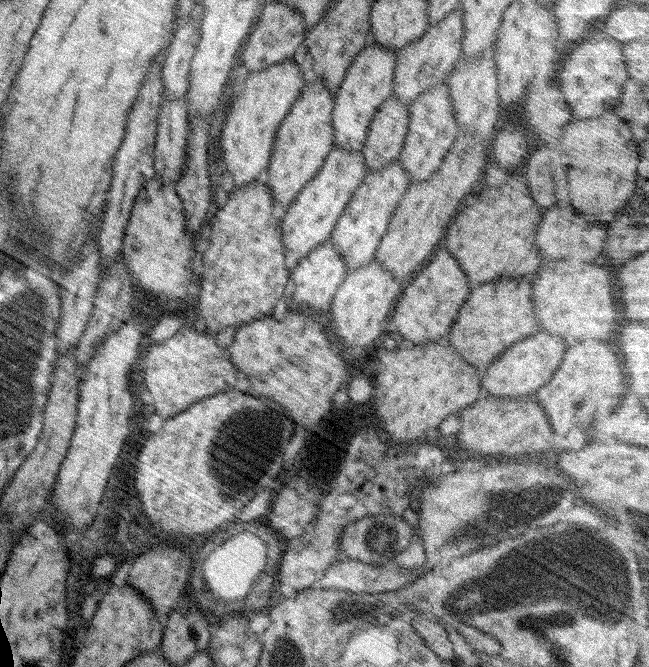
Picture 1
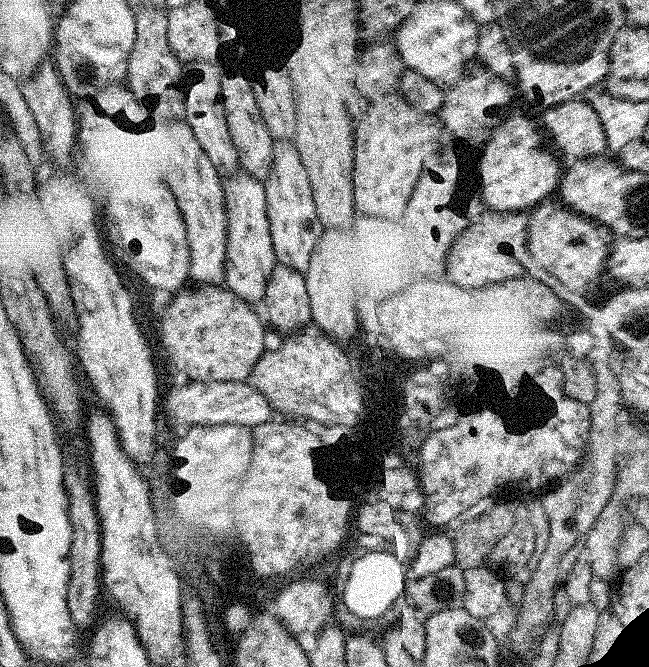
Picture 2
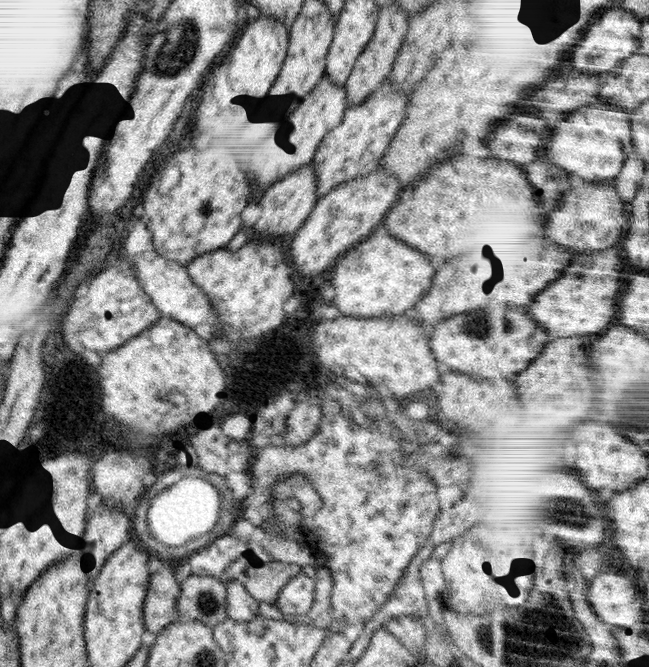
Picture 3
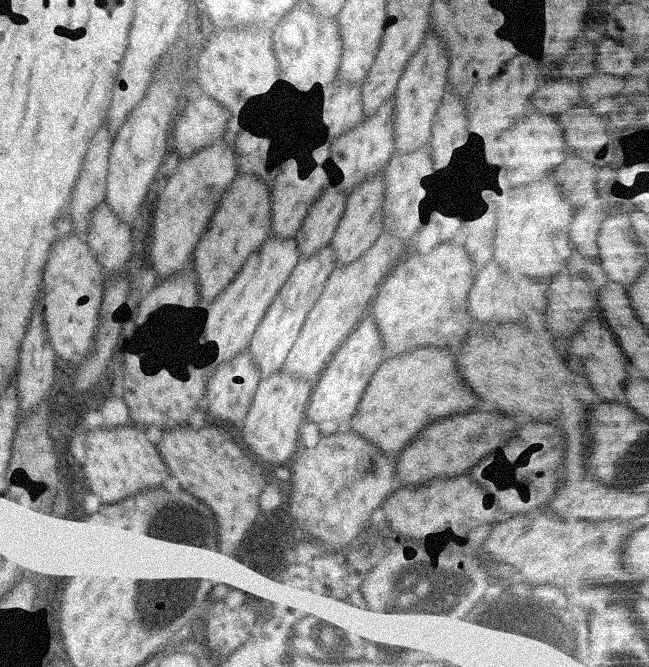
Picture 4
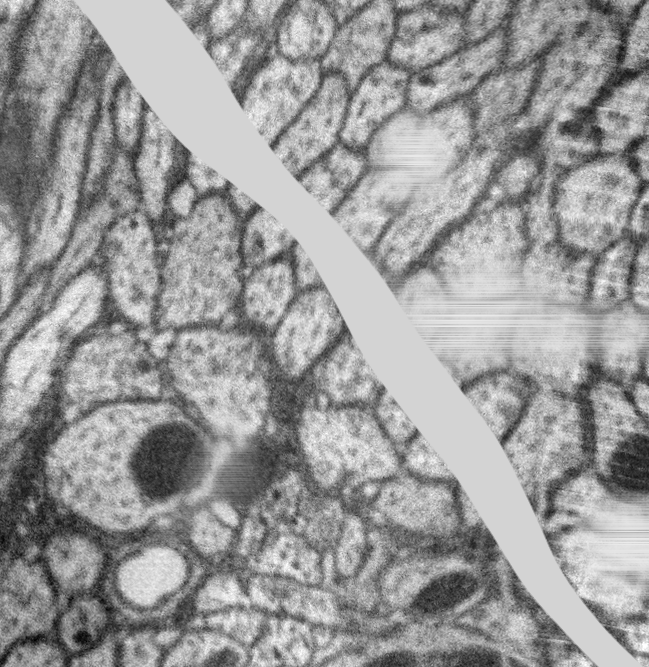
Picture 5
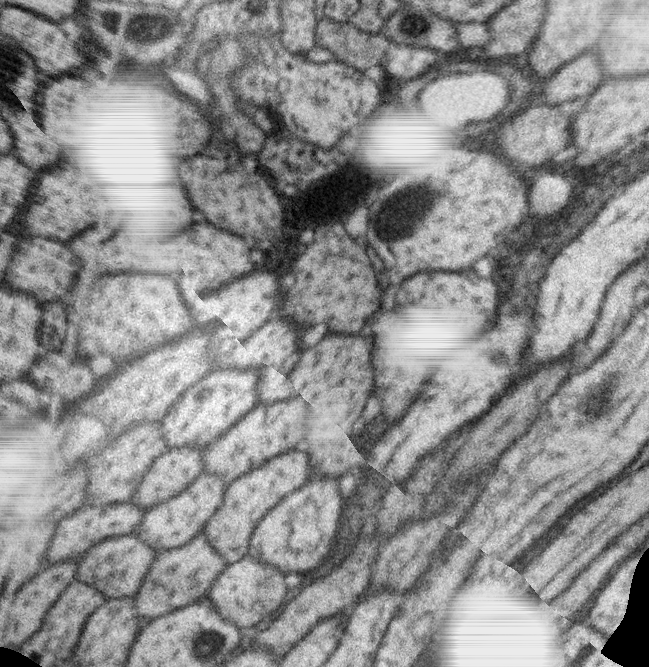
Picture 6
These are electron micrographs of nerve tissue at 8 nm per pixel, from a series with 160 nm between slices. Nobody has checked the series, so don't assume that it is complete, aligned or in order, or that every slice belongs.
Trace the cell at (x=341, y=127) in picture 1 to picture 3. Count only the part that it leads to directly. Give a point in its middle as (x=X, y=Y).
(x=354, y=29)

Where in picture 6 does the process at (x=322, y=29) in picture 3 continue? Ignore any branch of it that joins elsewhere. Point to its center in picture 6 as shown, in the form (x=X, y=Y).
(x=247, y=498)

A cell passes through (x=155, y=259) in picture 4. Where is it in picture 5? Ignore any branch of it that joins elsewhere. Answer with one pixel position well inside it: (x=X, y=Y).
(x=276, y=94)

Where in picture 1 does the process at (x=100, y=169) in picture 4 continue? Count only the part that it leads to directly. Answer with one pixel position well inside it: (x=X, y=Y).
(x=176, y=80)

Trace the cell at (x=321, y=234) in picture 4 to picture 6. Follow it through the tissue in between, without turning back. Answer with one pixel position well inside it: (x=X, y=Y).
(x=169, y=474)

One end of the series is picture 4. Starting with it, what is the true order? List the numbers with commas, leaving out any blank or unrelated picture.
4, 1, 5, 6, 2, 3

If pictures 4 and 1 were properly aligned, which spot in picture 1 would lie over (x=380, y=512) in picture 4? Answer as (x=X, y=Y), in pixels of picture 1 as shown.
(x=441, y=437)

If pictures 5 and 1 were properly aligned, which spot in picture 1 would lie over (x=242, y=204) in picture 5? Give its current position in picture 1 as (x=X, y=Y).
(x=293, y=173)

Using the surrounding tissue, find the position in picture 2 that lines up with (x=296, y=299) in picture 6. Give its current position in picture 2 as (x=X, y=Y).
(x=312, y=367)

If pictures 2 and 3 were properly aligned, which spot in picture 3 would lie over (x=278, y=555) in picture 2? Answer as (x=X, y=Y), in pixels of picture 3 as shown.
(x=102, y=431)

